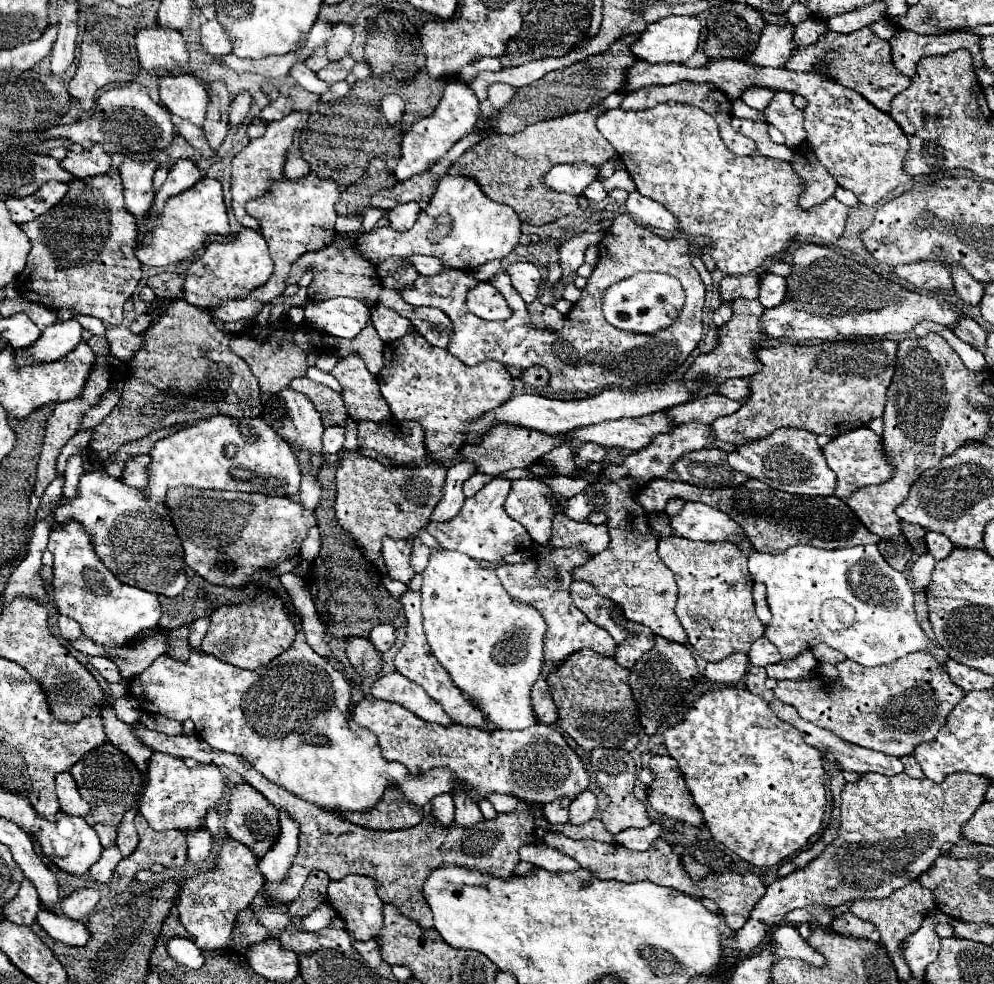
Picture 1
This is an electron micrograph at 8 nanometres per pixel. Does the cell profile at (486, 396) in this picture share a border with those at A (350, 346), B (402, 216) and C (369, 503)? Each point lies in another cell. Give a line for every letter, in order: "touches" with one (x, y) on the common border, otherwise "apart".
A: touches (382, 359)
B: apart
C: touches (439, 465)

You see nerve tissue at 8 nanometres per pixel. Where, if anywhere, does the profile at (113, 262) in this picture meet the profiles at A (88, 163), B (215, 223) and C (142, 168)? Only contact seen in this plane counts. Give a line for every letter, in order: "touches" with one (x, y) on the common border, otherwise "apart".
A: touches (91, 176)
B: touches (135, 243)
C: touches (123, 197)

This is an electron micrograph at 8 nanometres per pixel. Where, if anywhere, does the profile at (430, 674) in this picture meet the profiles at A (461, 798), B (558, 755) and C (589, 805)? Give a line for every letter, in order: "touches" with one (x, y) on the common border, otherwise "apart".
A: apart
B: touches (465, 725)
C: apart

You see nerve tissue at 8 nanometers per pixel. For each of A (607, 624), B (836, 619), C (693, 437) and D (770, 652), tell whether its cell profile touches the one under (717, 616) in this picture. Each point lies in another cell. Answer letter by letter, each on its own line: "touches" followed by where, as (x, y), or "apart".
A: apart
B: touches (748, 569)
C: touches (677, 590)
D: touches (752, 643)

